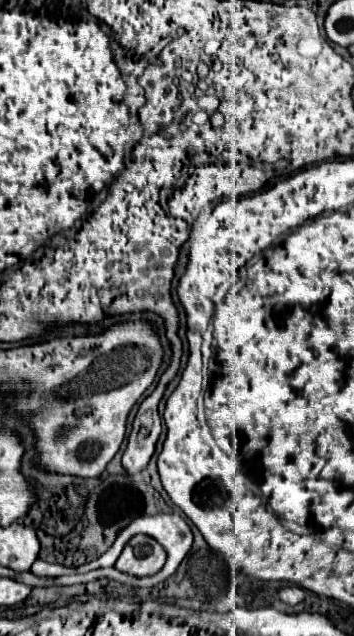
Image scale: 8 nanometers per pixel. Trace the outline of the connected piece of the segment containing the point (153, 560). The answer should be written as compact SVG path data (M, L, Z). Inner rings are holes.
M137 534L123 548L115 568L133 576L149 576L163 568L165 558L167 554L159 542L151 540L145 534Z

